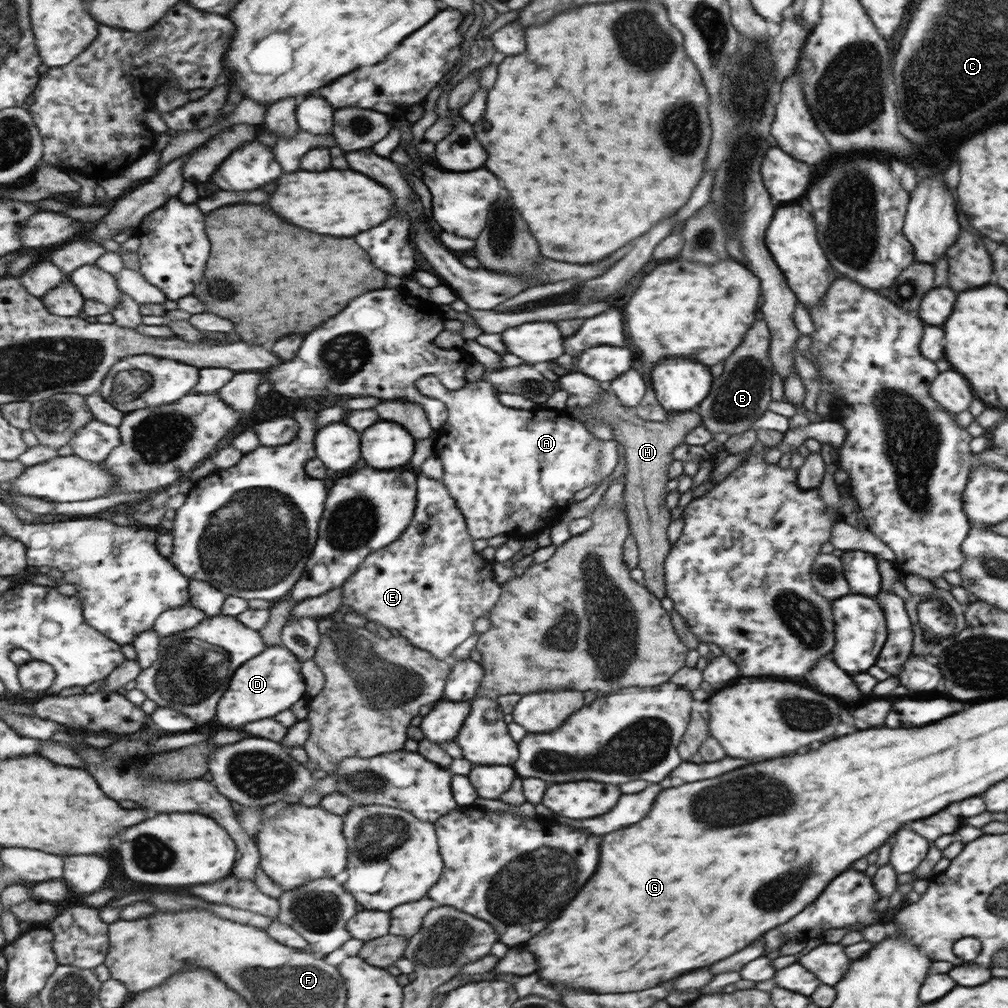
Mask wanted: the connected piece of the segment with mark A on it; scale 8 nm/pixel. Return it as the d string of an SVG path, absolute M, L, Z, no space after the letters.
M431 375L422 378L418 387L427 396L442 400L448 406L449 418L438 429L436 450L439 454L436 455L444 464L442 482L466 516L469 533L474 540L499 535L517 537L517 534L523 538L527 532L545 528L549 522L553 522L553 510L561 508L561 504L565 504L575 492L593 483L602 483L617 466L617 441L592 437L579 421L575 418L571 420L569 416L555 416L549 410L539 414L507 408L499 402L498 388L489 381L468 381L461 390L452 391Z

